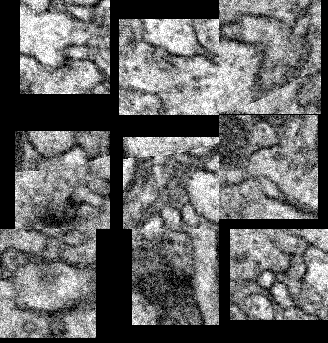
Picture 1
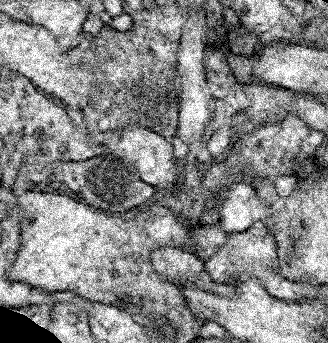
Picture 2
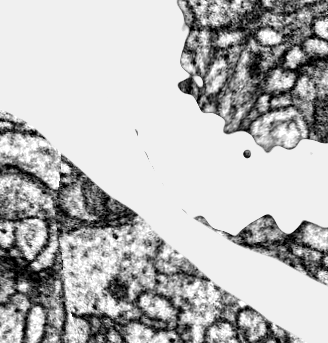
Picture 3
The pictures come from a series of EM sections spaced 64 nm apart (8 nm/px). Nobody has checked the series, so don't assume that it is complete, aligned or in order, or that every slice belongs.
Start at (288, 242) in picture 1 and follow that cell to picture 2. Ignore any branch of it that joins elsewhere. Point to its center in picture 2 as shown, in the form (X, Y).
(83, 54)

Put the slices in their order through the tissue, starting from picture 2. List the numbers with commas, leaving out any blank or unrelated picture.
2, 1, 3

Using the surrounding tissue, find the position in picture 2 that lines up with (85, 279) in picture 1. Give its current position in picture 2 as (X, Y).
(273, 71)

